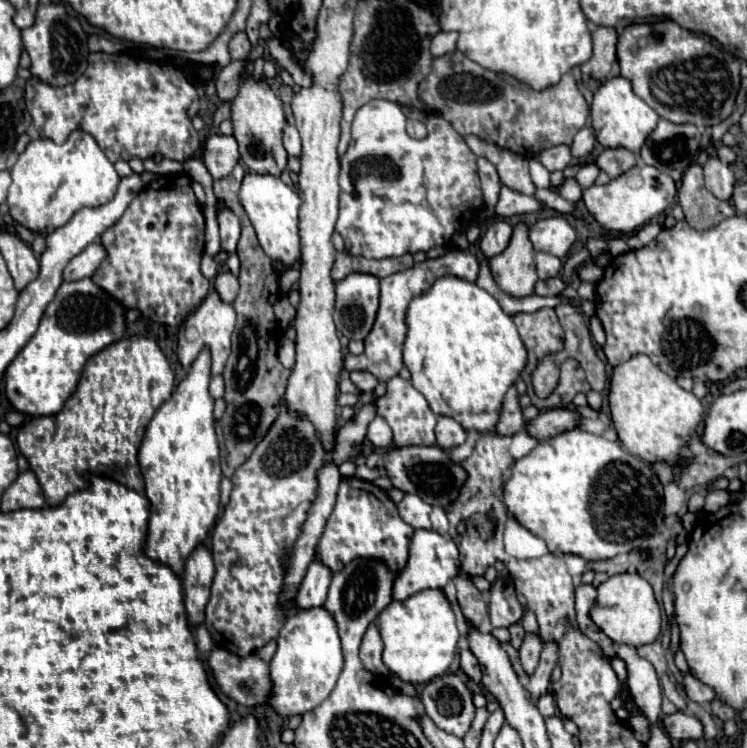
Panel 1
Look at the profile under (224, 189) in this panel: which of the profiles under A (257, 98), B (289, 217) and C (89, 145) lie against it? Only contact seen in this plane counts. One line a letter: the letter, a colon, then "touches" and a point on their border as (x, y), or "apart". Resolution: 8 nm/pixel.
A: touches (244, 165)
B: touches (239, 188)
C: apart

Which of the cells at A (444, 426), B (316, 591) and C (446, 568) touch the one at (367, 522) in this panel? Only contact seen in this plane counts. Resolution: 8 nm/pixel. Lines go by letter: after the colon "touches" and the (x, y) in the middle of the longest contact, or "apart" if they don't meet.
A: apart
B: touches (327, 564)
C: touches (408, 552)

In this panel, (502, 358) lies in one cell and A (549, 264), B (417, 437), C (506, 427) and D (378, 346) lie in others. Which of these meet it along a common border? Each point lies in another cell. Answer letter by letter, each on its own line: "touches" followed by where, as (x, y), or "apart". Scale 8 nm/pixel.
A: apart
B: touches (423, 397)
C: touches (501, 408)
D: touches (407, 331)

